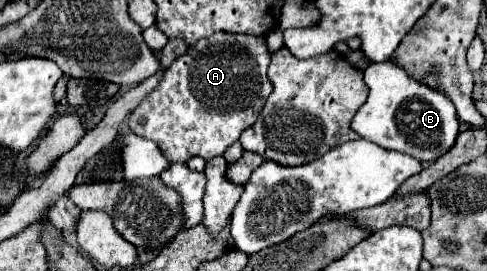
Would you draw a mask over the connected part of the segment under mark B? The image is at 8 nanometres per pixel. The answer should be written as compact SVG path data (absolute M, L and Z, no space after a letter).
M390 61L368 65L364 83L370 89L368 101L358 109L350 123L352 131L356 131L362 139L384 149L406 153L422 163L436 161L444 155L444 151L448 151L448 147L452 147L458 135L458 115L444 93L410 79L404 69Z

